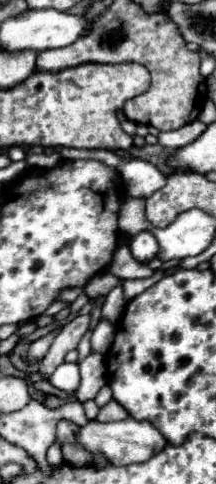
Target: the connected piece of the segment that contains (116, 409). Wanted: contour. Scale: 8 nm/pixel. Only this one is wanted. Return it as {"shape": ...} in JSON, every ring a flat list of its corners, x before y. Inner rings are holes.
{"shape":[[109,401,105,407,101,407,97,421,119,421,119,419,127,419,129,413,117,403,117,401]]}

